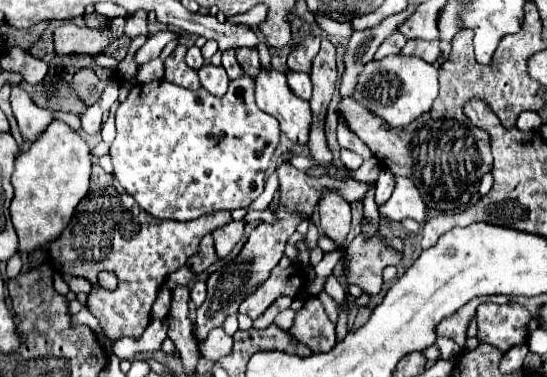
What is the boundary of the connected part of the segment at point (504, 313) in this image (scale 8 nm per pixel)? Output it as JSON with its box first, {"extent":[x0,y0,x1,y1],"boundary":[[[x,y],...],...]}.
{"extent":[476,304,530,352],"boundary":[[[480,304],[476,310],[478,340],[496,346],[500,352],[508,352],[512,346],[520,346],[528,338],[530,312],[520,304]]]}

